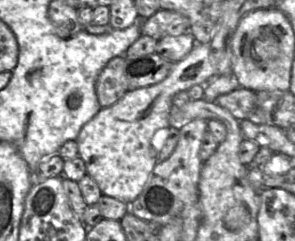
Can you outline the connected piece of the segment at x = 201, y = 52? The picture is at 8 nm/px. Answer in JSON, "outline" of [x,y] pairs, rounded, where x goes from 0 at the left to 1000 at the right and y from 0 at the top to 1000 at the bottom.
{"outline":[[[661,178],[617,249],[586,257],[576,303],[546,340],[434,373],[393,427],[342,448],[275,531],[254,581],[264,647],[285,668],[295,722],[322,747],[346,809],[437,851],[471,813],[536,672],[515,573],[536,539],[576,527],[590,394],[692,344],[722,307],[732,307],[732,278],[708,183]]]}

